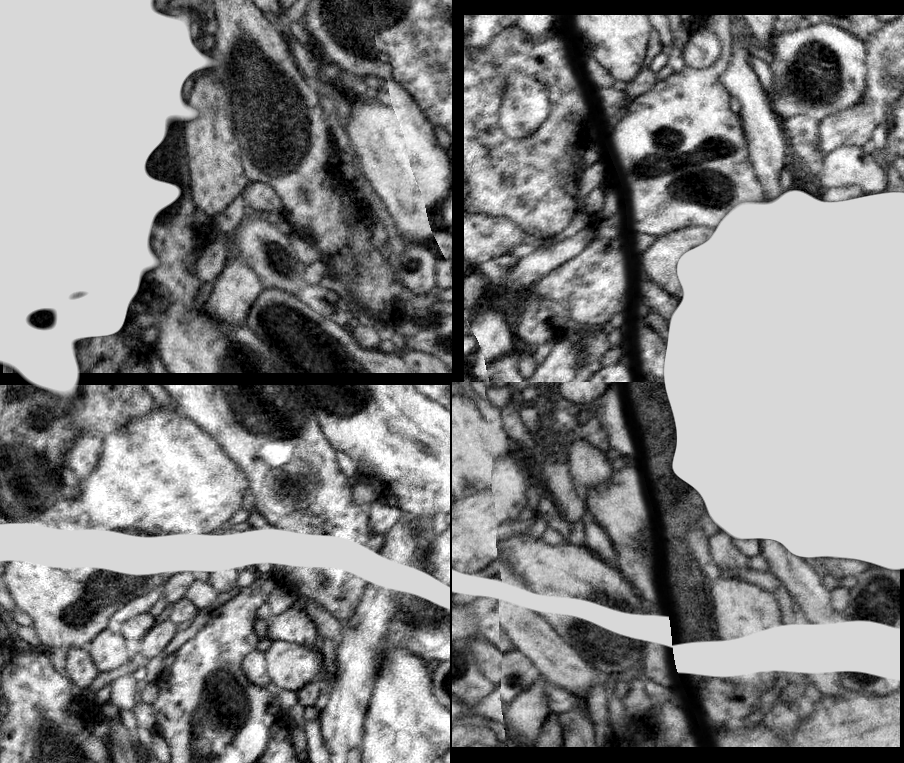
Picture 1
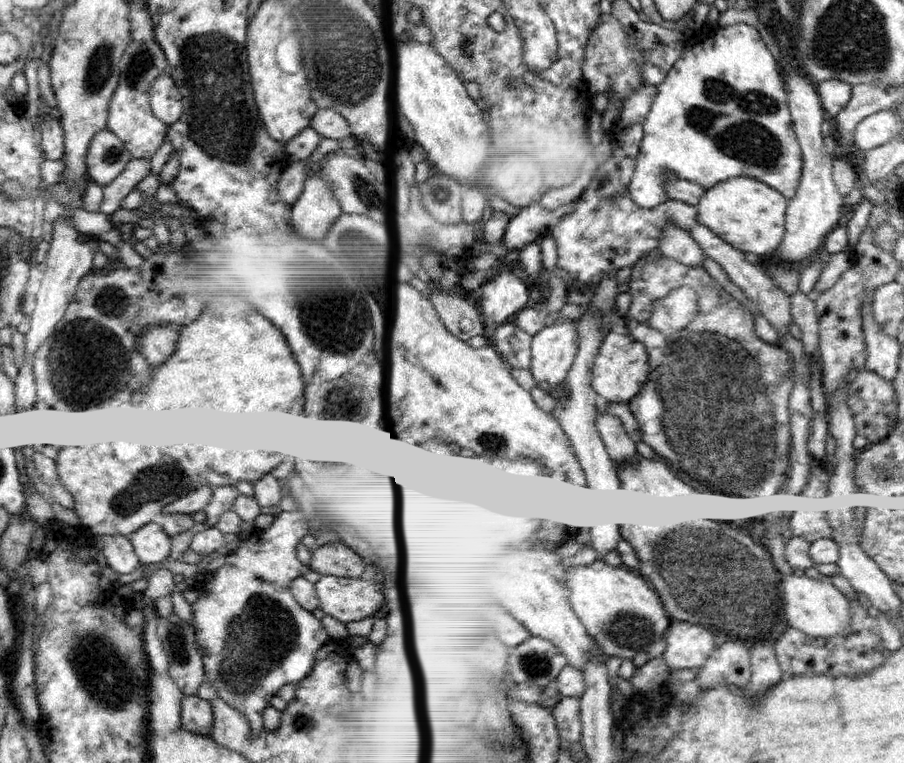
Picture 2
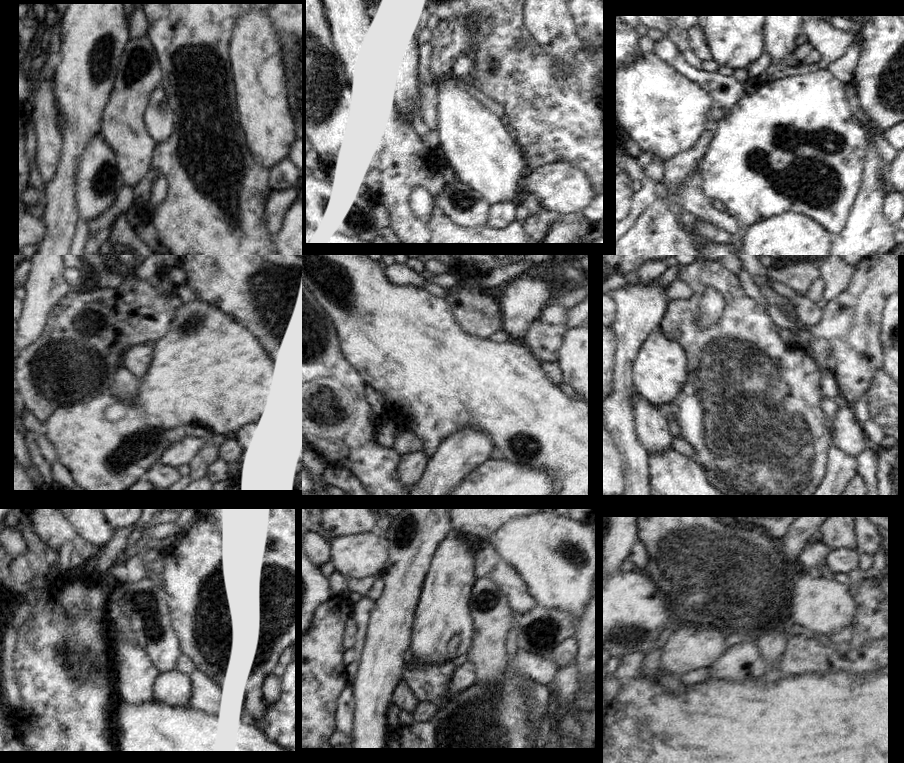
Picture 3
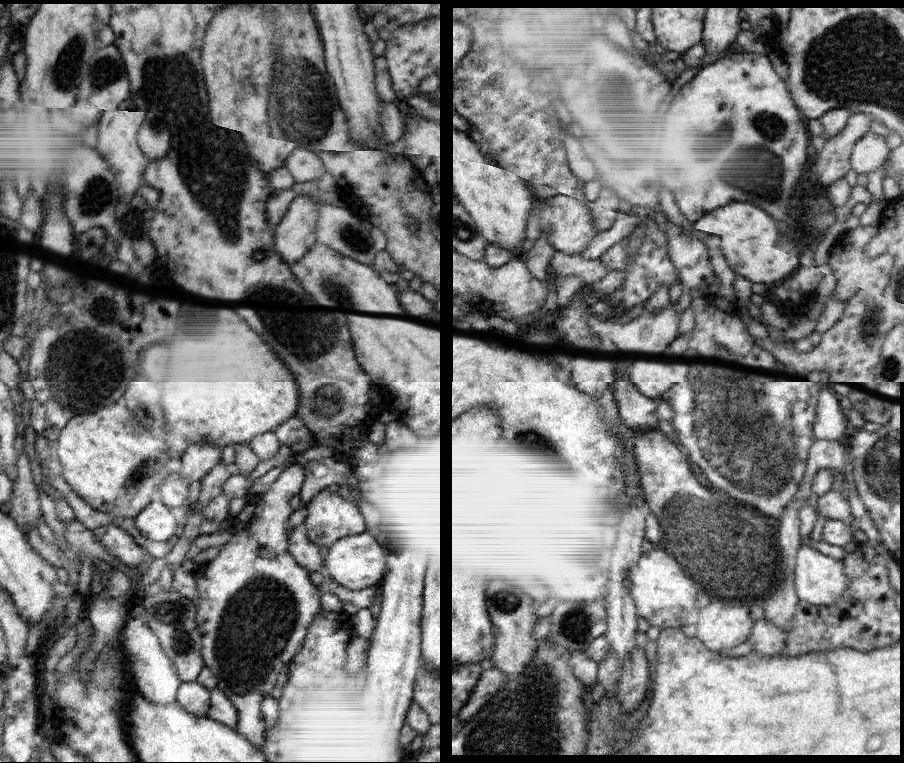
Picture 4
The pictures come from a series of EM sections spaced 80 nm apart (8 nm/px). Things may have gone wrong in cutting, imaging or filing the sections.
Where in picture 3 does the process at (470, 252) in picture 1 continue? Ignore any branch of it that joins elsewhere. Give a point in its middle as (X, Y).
(563, 187)

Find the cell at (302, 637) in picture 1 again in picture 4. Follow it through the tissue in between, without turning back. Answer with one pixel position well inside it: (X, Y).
(329, 517)

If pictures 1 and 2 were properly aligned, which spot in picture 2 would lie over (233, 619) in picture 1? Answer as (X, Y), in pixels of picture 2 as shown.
(276, 544)

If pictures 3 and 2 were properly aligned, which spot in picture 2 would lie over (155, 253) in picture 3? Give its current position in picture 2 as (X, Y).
(175, 213)

